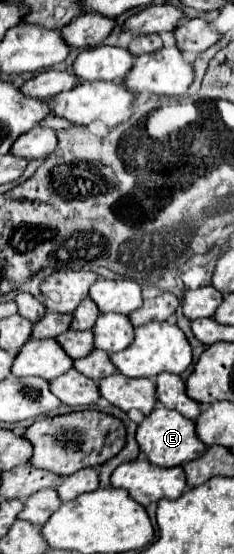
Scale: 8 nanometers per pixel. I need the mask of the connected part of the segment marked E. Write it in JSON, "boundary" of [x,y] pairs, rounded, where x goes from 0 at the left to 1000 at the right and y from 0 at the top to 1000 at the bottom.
{"boundary":[[[662,733],[662,740],[594,762],[577,794],[594,801],[594,812],[628,823],[628,830],[679,845],[765,841],[876,816],[868,798],[833,787],[833,765],[816,758],[799,758],[791,751],[774,751],[765,744],[722,740],[705,733]]]}

